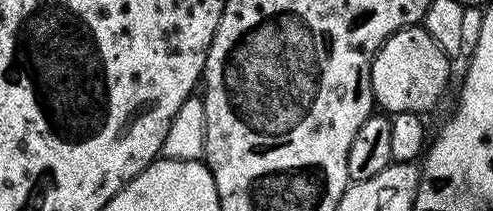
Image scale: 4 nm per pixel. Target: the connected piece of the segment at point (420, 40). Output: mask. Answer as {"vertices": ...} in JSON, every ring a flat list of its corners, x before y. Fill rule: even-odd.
{"vertices":[[421,25,407,26,386,39,370,65,370,83,375,103,391,115,412,112,425,115,442,98,450,82,452,58]]}

